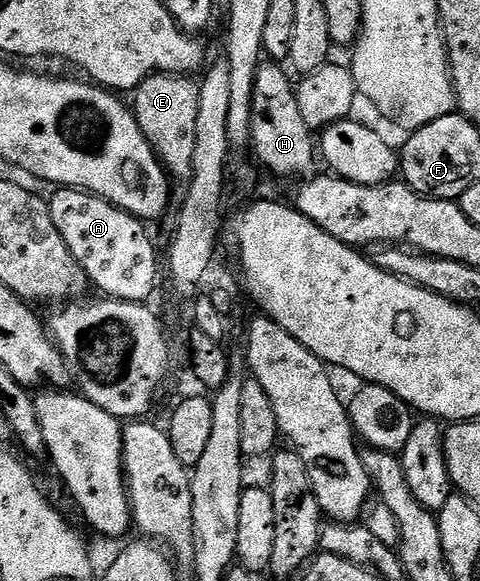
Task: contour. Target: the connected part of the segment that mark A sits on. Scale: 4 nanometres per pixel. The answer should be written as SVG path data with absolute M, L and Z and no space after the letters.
M61 187L53 190L53 195L50 195L50 202L48 208L50 209L50 217L54 217L54 226L58 228L58 233L62 233L62 241L66 241L66 245L70 249L70 253L74 253L74 257L78 261L78 265L82 265L82 269L88 275L89 284L93 288L96 287L100 290L101 296L109 299L121 299L122 301L130 301L131 303L147 304L148 298L156 291L156 274L161 274L162 263L156 260L156 247L152 244L152 235L147 231L145 224L141 220L137 219L135 215L132 215L128 211L124 211L121 207L115 207L110 201L106 201L102 197L92 195L88 191L82 191L74 187Z

